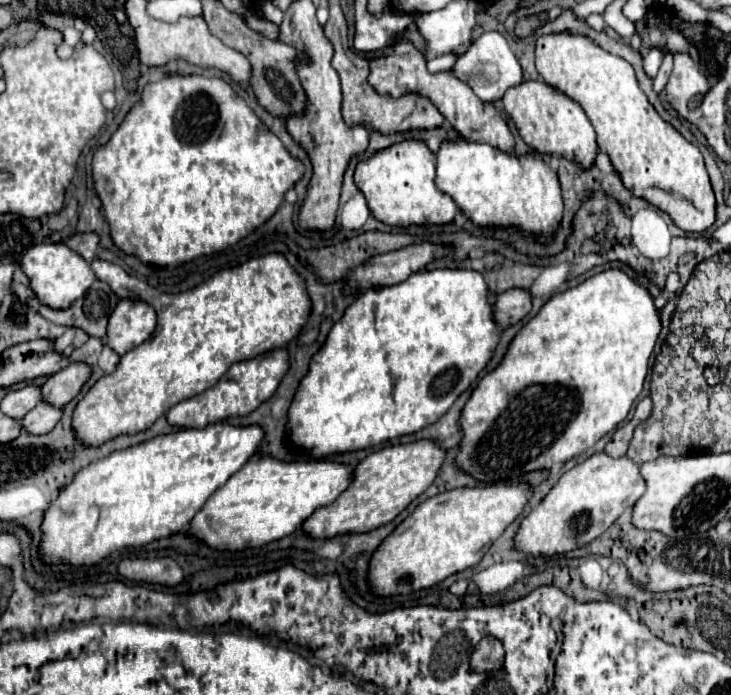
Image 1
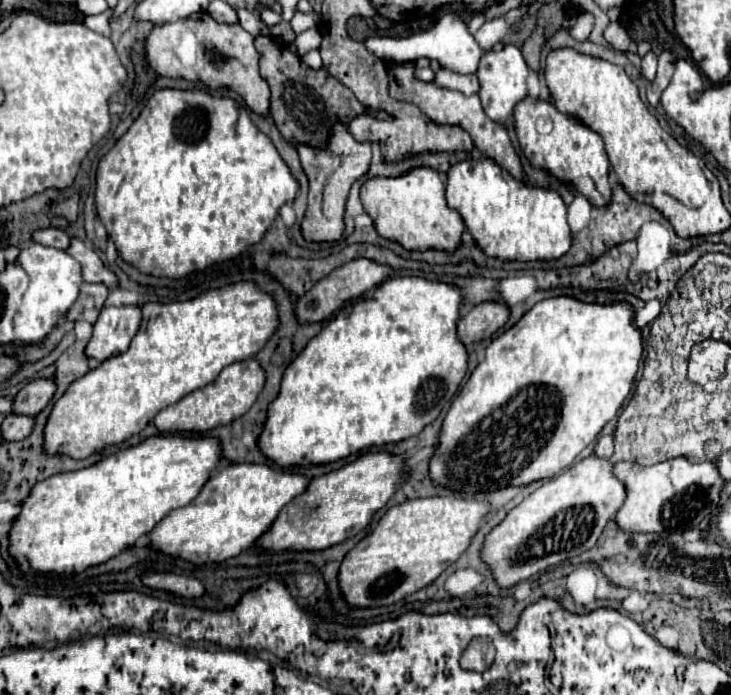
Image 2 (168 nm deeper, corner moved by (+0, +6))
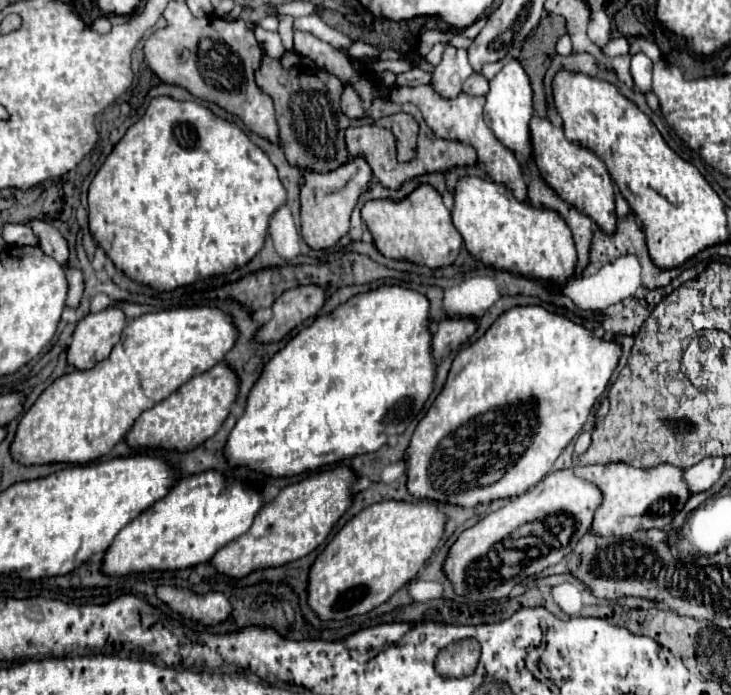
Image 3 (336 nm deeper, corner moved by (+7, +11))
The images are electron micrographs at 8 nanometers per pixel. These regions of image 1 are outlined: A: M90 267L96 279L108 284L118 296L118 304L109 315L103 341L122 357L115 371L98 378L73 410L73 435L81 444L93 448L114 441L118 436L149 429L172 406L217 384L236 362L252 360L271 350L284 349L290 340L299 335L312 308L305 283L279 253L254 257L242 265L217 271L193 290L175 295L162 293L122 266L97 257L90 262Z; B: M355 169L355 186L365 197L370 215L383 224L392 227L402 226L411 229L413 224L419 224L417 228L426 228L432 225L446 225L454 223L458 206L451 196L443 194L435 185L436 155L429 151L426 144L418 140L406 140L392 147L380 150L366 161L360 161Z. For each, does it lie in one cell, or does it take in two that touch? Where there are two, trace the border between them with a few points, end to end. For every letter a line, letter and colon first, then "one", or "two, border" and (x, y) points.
A: two, border (118, 299), (145, 301), (156, 317), (156, 325), (149, 337), (121, 356)
B: one

